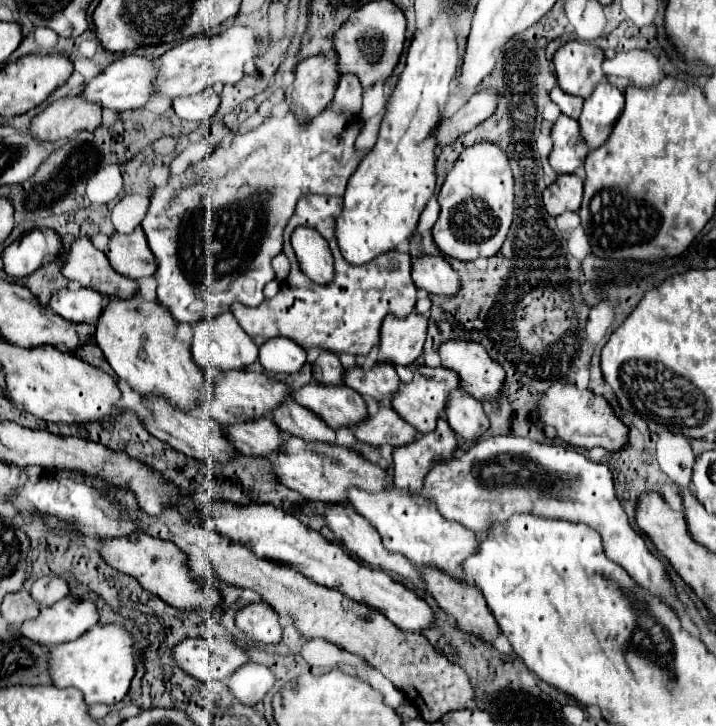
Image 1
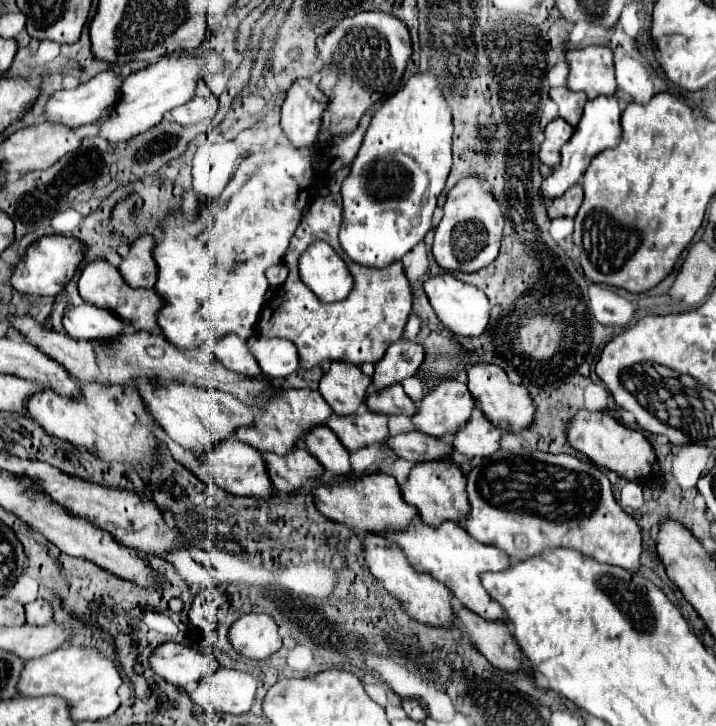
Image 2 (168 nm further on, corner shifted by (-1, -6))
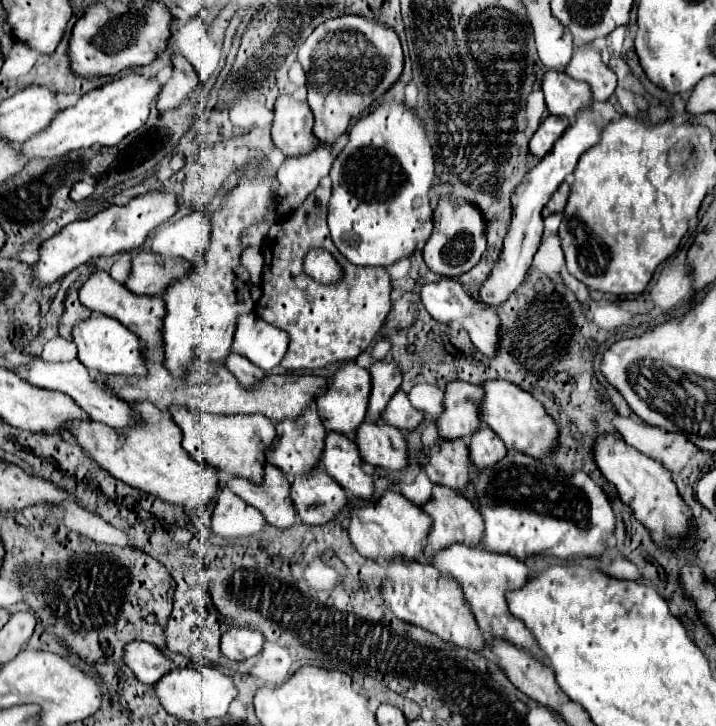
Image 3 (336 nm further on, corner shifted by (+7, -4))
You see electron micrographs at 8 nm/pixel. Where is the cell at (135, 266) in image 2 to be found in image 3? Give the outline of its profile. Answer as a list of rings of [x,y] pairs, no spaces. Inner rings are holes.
[[[138,250],[132,258],[132,270],[126,278],[126,288],[134,294],[160,296],[170,280],[190,270],[190,262],[180,258],[156,256],[152,250]]]

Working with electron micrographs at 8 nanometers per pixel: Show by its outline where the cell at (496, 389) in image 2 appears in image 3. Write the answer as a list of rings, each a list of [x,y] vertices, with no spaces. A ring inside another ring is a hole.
[[[486,380],[482,388],[484,400],[480,408],[480,420],[502,438],[506,448],[516,448],[528,452],[530,456],[548,456],[552,452],[556,444],[556,426],[536,398],[508,380]]]

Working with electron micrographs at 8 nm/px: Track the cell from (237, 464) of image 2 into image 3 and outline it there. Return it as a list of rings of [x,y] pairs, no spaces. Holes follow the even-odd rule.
[[[268,462],[264,464],[264,476],[260,484],[232,476],[226,486],[246,504],[258,508],[272,526],[288,528],[296,522],[296,510],[292,508],[290,500],[290,482],[276,466]]]

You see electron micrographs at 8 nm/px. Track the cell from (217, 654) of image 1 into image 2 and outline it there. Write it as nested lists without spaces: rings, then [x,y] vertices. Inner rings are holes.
[[[166,642],[160,644],[150,656],[150,668],[166,682],[178,688],[186,688],[190,684],[200,682],[200,678],[216,670],[218,664],[212,656],[206,656],[198,650],[192,650],[176,642]]]

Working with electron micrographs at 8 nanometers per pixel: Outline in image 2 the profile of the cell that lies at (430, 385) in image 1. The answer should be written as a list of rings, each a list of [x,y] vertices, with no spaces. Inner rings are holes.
[[[444,380],[424,396],[412,422],[420,432],[440,438],[444,434],[456,434],[468,422],[472,410],[474,398],[468,386],[458,380]]]

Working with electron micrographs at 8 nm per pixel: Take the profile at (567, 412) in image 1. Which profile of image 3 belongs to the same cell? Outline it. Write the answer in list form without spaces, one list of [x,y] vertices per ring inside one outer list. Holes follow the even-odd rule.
[[[602,434],[592,444],[594,462],[598,464],[600,472],[606,476],[608,482],[612,482],[620,494],[620,500],[628,504],[634,510],[634,516],[650,528],[652,536],[660,540],[660,544],[666,544],[666,536],[682,538],[688,534],[688,520],[692,520],[690,508],[680,498],[676,484],[672,480],[672,472],[662,466],[658,460],[642,454],[640,450],[628,446],[624,438],[618,438],[614,434]]]

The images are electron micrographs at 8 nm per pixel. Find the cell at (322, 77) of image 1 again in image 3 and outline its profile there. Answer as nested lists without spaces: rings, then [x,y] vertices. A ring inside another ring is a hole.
[[[290,94],[278,96],[274,106],[272,140],[284,152],[284,156],[298,156],[312,150],[316,144],[312,122],[310,106],[304,100],[300,102]]]

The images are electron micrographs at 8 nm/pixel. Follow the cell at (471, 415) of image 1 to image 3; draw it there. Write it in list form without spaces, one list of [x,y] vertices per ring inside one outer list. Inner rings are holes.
[[[478,428],[468,442],[468,452],[470,452],[470,460],[478,466],[484,468],[488,464],[496,464],[498,460],[502,460],[506,446],[504,442],[496,436],[496,432],[492,432],[490,428]]]

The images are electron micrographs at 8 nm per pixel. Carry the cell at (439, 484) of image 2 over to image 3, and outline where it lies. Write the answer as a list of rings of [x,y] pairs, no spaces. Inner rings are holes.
[[[434,484],[432,496],[426,504],[422,504],[422,510],[432,518],[432,528],[430,528],[430,534],[426,538],[428,544],[424,548],[424,558],[426,560],[432,560],[432,556],[438,550],[448,548],[454,542],[464,542],[464,544],[470,544],[470,546],[480,544],[480,532],[484,530],[484,522],[480,520],[480,512],[476,512],[472,502],[468,498],[464,498],[458,490]]]

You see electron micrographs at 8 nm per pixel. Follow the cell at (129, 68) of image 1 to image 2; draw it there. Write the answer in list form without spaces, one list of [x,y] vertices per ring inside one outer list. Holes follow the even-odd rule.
[[[106,70],[106,72],[100,72],[98,76],[94,76],[92,80],[80,84],[80,86],[74,88],[74,90],[54,92],[54,94],[48,98],[46,106],[44,106],[44,118],[46,118],[48,122],[64,124],[64,126],[68,126],[68,128],[78,128],[78,126],[84,126],[84,124],[92,124],[92,122],[100,120],[102,112],[116,102],[120,84],[122,84],[122,80],[120,80],[112,70]]]

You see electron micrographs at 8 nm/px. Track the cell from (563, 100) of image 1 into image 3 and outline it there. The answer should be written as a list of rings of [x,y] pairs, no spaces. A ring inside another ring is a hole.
[[[546,72],[542,92],[548,112],[554,116],[566,116],[570,124],[574,124],[576,112],[584,108],[584,104],[592,104],[592,92],[588,84],[568,80],[564,72]]]

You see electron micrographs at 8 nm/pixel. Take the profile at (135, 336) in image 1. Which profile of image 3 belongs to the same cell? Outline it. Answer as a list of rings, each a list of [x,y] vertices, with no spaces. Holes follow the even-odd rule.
[[[170,406],[172,420],[182,430],[182,448],[200,464],[212,464],[216,478],[226,482],[230,476],[244,476],[252,482],[262,480],[264,448],[272,444],[276,430],[266,416],[260,414],[210,414],[204,410],[190,410],[184,406]]]

